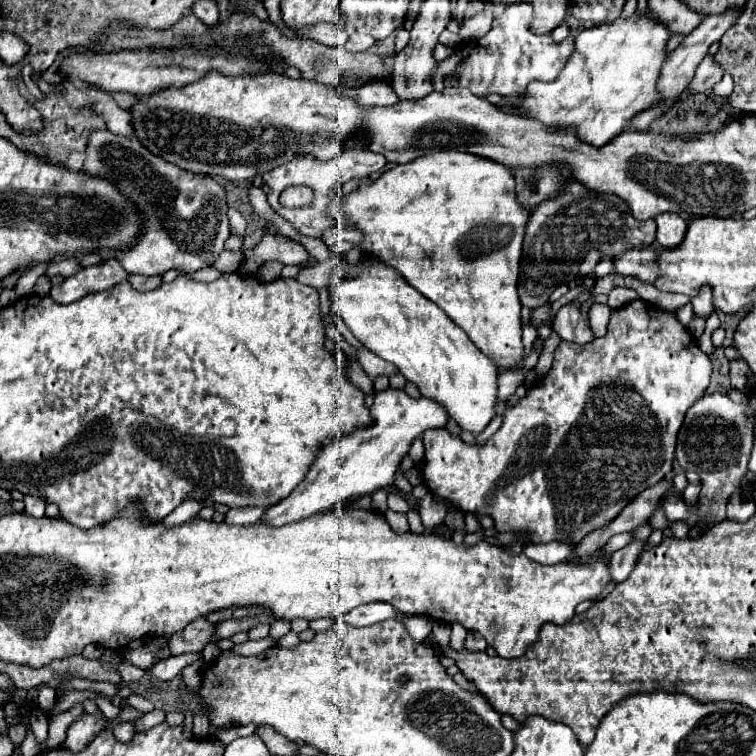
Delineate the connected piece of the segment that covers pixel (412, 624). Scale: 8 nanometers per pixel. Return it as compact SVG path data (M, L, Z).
M415 615L415 617L401 617L399 619L405 627L407 627L407 631L411 633L411 637L415 639L415 641L419 641L419 643L423 643L427 637L429 637L429 633L431 633L431 627L433 627L433 621L429 619L429 617L423 617L423 615Z

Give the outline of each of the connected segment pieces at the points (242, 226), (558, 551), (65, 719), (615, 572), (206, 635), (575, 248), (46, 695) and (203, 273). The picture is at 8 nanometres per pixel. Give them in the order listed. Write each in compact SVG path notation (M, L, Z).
M228 204L228 218L230 222L231 231L238 235L244 236L246 233L246 221L238 210L232 205Z
M551 541L551 543L541 543L541 545L525 545L523 553L531 559L531 561L537 561L541 565L557 565L557 563L563 563L565 559L571 557L571 551L573 551L573 545L567 545L567 543L559 543L559 541Z
M75 705L73 709L51 717L51 723L49 723L49 737L45 739L45 743L41 745L41 749L43 749L43 751L57 749L57 747L63 743L69 725L71 725L73 721L77 721L81 715L83 715L83 705Z
M631 541L629 545L625 545L623 549L619 549L611 555L611 581L613 583L621 583L627 579L627 575L635 567L635 561L637 561L643 545L645 545L643 541Z
M207 617L195 619L183 631L169 637L171 653L181 655L189 651L203 651L203 647L213 641L213 631L215 631L215 625L211 625Z
M579 181L567 183L567 189L561 197L541 203L527 221L521 255L521 269L527 269L527 277L523 275L519 283L525 285L525 291L519 291L521 303L531 311L545 305L557 287L567 285L575 279L579 265L589 249L597 249L613 257L619 257L629 249L653 245L653 241L653 219L637 221L623 199L591 191L583 187Z
M40 684L37 687L40 690L38 695L38 706L44 713L49 714L49 711L55 702L55 689L50 688L45 684Z
M205 267L205 269L189 275L189 277L191 277L191 279L197 279L197 281L215 281L215 279L219 279L221 275L223 275L223 273L217 271L215 267Z

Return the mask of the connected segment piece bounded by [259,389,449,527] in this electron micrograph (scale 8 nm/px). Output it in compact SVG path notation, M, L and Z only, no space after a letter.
M395 389L375 393L375 403L371 405L369 411L373 423L323 447L319 457L311 465L307 477L295 487L295 491L287 499L279 501L273 507L267 507L263 517L259 519L261 523L281 527L329 511L337 503L347 503L349 499L371 495L377 489L385 489L393 485L395 473L401 465L401 459L409 453L411 443L415 439L421 439L423 431L433 427L445 427L445 423L449 421L445 409L433 403L431 399L425 397L413 399L403 391L395 391Z

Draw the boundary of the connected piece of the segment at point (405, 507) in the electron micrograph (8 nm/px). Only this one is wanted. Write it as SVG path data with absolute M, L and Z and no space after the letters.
M389 493L389 509L395 513L407 513L411 505L399 493Z

